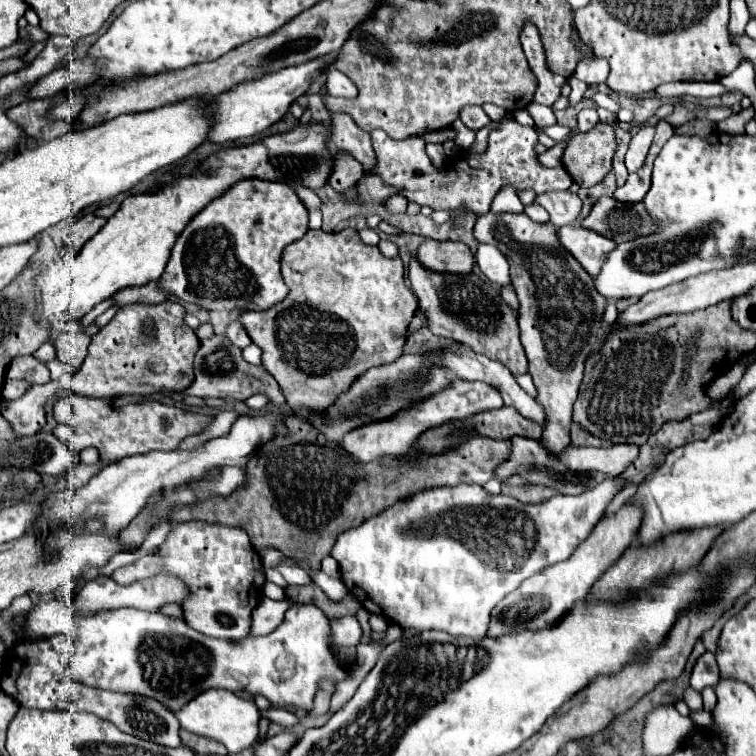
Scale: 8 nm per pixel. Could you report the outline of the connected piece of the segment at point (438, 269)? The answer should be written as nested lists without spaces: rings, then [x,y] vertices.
[[[425,241],[417,251],[419,263],[435,273],[467,275],[473,271],[473,251],[461,241]]]

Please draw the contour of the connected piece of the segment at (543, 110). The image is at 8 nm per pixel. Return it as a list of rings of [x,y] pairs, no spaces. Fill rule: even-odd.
[[[529,105],[527,111],[533,117],[533,121],[535,121],[537,127],[545,127],[545,125],[555,125],[557,123],[551,107],[545,107],[545,105]]]

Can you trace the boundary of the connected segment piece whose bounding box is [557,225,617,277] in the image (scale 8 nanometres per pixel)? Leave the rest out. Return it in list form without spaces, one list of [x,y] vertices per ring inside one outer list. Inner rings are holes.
[[[565,225],[557,231],[559,243],[581,263],[581,267],[591,275],[597,277],[605,257],[617,247],[615,241],[601,237],[599,233],[593,233],[585,227],[575,227],[575,225]]]

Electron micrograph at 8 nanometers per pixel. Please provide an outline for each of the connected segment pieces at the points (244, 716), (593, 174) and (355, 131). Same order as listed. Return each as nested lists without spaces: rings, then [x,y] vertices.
[[[207,689],[199,693],[193,701],[189,701],[181,713],[177,713],[177,719],[183,729],[215,739],[227,747],[229,753],[239,753],[243,749],[249,749],[257,737],[259,737],[259,709],[251,699],[245,699],[233,691],[225,689]]]
[[[597,123],[589,133],[577,133],[565,153],[563,165],[581,187],[591,187],[611,171],[611,159],[615,153],[615,127]]]
[[[331,113],[331,121],[333,121],[331,143],[335,147],[353,153],[353,157],[357,157],[357,161],[361,161],[365,169],[371,169],[375,161],[375,153],[371,147],[369,133],[361,131],[349,113]]]

